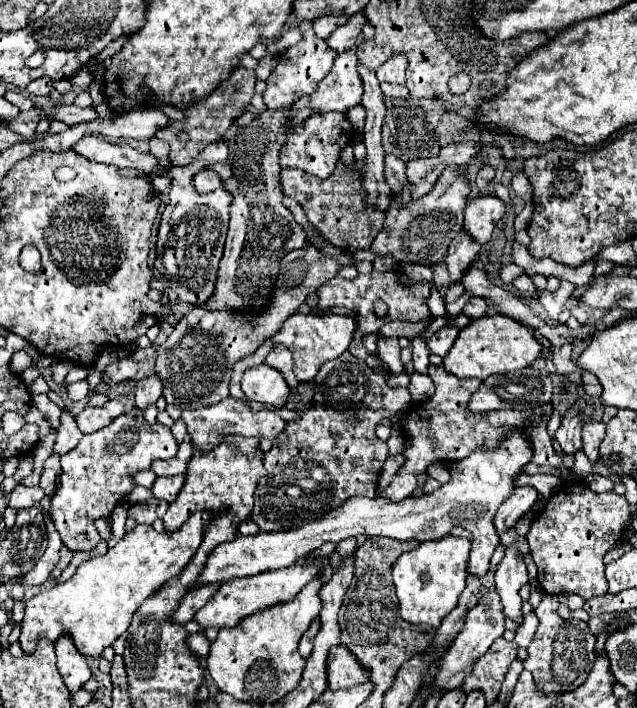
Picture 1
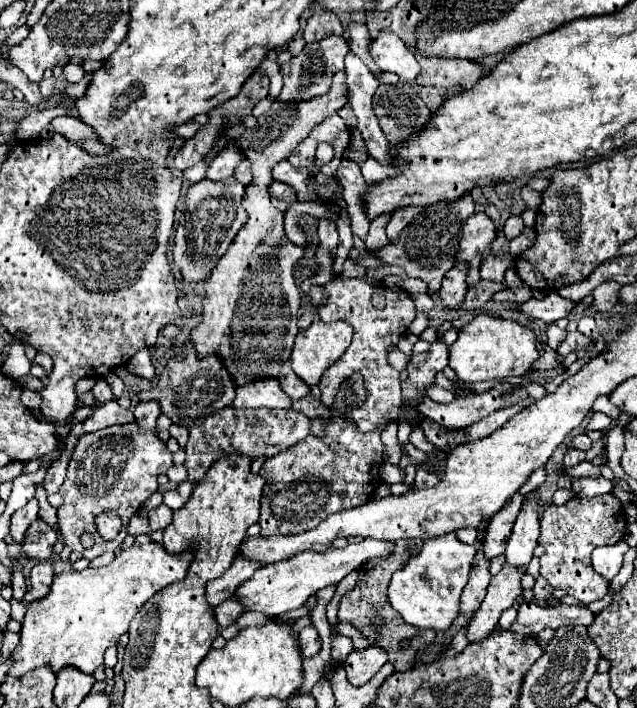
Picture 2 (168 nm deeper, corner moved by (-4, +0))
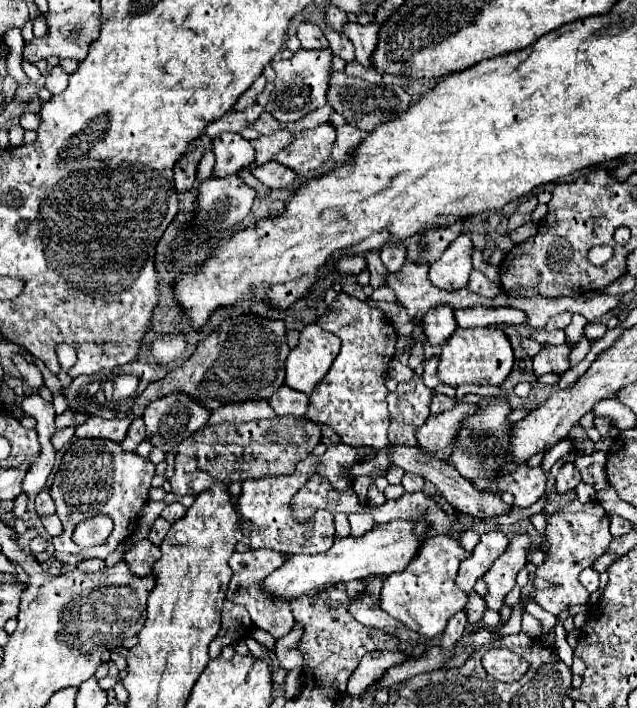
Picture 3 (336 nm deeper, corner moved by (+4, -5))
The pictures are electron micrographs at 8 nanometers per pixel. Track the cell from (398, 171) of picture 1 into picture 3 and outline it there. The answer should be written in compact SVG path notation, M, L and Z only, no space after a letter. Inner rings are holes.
M325 29L325 37L329 39L329 47L331 47L333 55L341 57L345 63L353 63L355 61L353 43L343 33L335 33L331 29Z

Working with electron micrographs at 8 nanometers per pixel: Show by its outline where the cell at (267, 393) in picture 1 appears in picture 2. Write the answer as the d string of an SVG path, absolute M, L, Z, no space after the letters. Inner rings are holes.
M277 380L251 382L235 390L233 408L291 408L291 398L281 392Z

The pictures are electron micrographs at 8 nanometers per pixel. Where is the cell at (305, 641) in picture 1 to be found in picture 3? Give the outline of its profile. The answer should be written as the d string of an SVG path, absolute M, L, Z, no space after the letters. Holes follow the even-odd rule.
M293 627L285 637L277 639L275 643L275 653L277 653L277 661L283 669L291 671L291 669L303 669L303 653L301 649L297 649L297 643L301 641L301 629Z

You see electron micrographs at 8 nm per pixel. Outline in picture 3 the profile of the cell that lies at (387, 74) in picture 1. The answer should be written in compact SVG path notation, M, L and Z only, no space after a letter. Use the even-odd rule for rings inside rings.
M347 23L343 27L343 33L351 39L355 45L355 57L365 69L375 69L371 63L373 57L373 47L377 47L377 35L379 35L379 25L359 25L359 23Z

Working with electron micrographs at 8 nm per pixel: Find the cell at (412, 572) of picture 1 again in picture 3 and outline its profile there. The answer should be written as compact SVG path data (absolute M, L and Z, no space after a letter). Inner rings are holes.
M449 535L427 537L421 549L417 551L417 555L411 559L409 567L385 579L381 587L381 599L379 599L381 609L389 613L393 619L399 619L409 629L417 631L419 635L425 635L425 637L441 635L445 631L449 617L467 605L467 595L461 595L455 583L459 565L467 557L469 557L469 551L465 551Z

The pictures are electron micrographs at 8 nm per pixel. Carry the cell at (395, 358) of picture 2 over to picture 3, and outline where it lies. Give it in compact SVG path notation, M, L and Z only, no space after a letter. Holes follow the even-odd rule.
M397 357L389 363L389 377L393 377L395 381L409 381L411 379L411 375L413 375L413 369L411 367L407 367L407 365L403 365Z

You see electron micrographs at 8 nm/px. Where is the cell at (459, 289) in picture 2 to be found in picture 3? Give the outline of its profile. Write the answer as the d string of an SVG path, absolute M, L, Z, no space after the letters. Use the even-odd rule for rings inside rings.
M437 305L423 317L423 331L431 345L441 345L453 335L455 329L457 323L453 323L453 307L449 305Z

